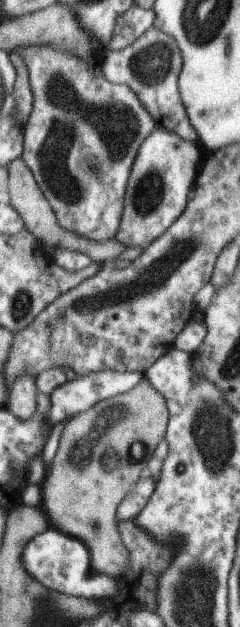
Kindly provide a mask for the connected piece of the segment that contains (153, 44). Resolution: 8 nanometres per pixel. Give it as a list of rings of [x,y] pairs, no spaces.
[[[151,26],[136,41],[124,49],[109,50],[103,63],[102,72],[110,83],[127,85],[140,100],[152,116],[156,124],[169,129],[186,141],[200,142],[200,135],[196,127],[186,117],[186,110],[180,95],[178,80],[183,59],[180,57],[180,46],[174,37],[170,37],[164,30]]]

